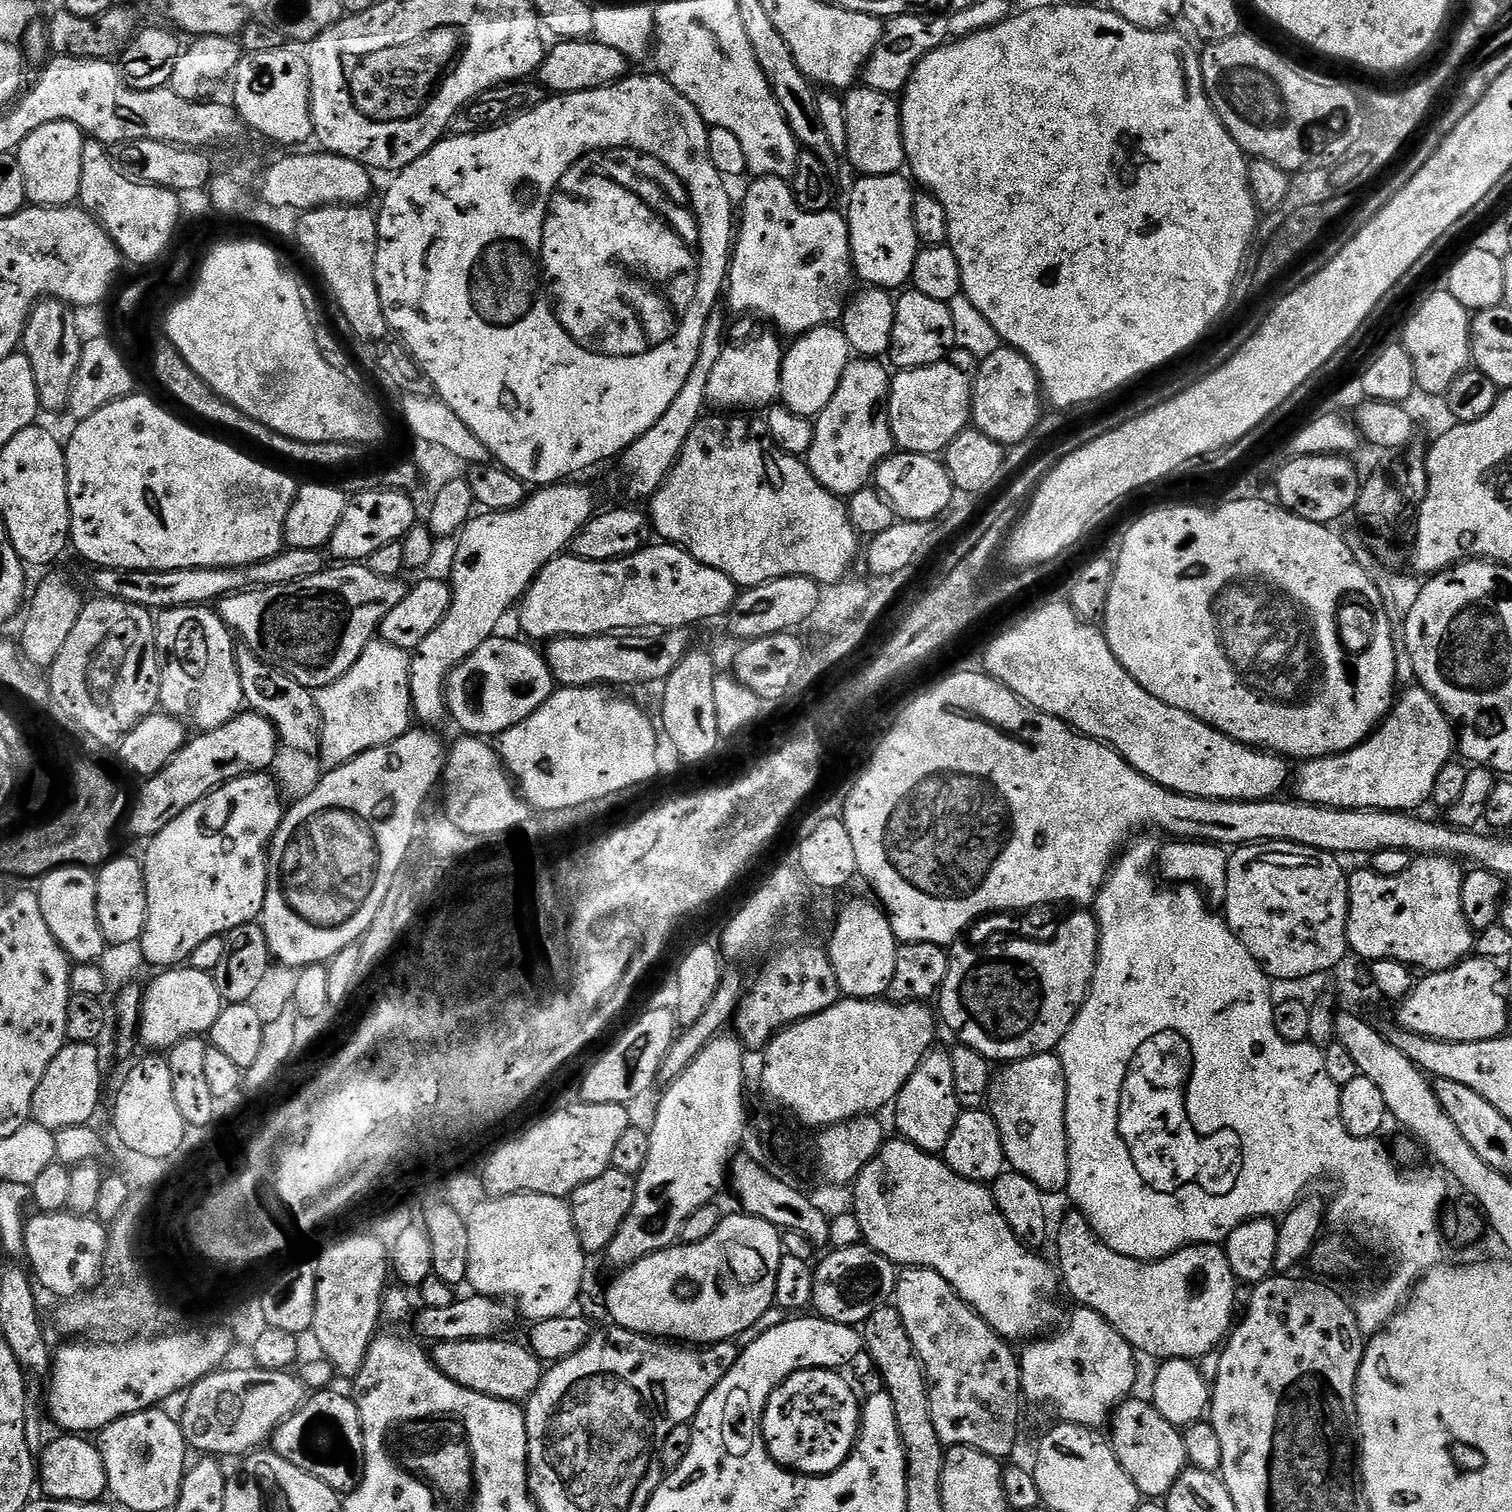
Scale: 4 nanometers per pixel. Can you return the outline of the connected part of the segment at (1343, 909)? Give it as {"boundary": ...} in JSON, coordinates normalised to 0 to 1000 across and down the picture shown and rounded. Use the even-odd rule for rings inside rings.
{"boundary":[[[845,556],[839,558],[824,558],[813,565],[808,605],[815,617],[841,647],[862,647],[872,643],[878,644],[886,641],[889,632],[892,632],[892,579],[884,569],[886,568],[880,563]]]}

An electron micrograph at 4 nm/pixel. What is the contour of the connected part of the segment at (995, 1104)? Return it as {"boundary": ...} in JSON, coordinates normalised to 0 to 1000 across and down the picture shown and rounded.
{"boundary":[[[690,696],[678,701],[670,701],[665,703],[664,706],[656,712],[656,718],[653,722],[653,735],[655,735],[660,745],[660,750],[663,753],[663,761],[666,772],[669,774],[676,776],[684,782],[691,790],[703,789],[708,779],[708,766],[706,765],[706,748],[705,747],[705,708],[702,705],[700,698]]]}

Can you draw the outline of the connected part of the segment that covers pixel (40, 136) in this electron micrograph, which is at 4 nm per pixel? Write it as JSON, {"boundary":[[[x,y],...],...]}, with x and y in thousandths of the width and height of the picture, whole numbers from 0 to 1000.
{"boundary":[[[33,81],[22,86],[12,99],[15,118],[17,118],[17,133],[25,138],[44,138],[53,131],[54,99],[57,91],[46,81]]]}

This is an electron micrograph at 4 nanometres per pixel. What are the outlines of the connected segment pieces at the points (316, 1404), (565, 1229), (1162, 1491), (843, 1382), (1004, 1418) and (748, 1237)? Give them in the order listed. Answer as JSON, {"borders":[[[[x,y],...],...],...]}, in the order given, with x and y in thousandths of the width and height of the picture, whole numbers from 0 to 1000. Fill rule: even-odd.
{"borders":[[[[209,919],[202,925],[201,929],[192,938],[187,940],[180,948],[179,960],[187,964],[194,967],[202,975],[208,975],[213,980],[226,988],[233,987],[239,980],[241,974],[241,952],[239,951],[239,940],[238,940],[237,928],[232,923],[227,923],[223,919]]],[[[353,788],[322,792],[309,806],[311,816],[311,835],[309,851],[315,857],[327,857],[341,860],[341,864],[350,874],[376,870],[386,849],[388,829],[380,811],[378,797],[375,793]]],[[[747,925],[738,932],[734,939],[739,967],[747,975],[750,983],[753,983],[755,990],[770,991],[779,980],[779,978],[786,970],[784,956],[781,945],[771,940],[769,935],[759,925]]],[[[534,905],[532,907],[528,907],[525,908],[525,909],[521,910],[518,915],[515,915],[515,917],[511,920],[507,927],[507,931],[505,933],[503,944],[505,946],[505,952],[507,954],[508,960],[515,968],[518,969],[522,973],[525,973],[530,976],[548,976],[553,972],[554,970],[557,970],[560,964],[562,964],[562,962],[563,961],[565,958],[567,951],[569,950],[569,943],[571,941],[571,929],[569,924],[567,925],[565,919],[563,918],[564,915],[562,913],[562,915],[557,909],[558,909],[552,905]]],[[[598,839],[593,845],[593,854],[591,855],[591,864],[594,869],[597,869],[597,877],[599,877],[599,882],[602,882],[602,888],[607,896],[611,904],[611,911],[614,912],[614,924],[615,925],[615,935],[618,938],[618,946],[620,946],[620,951],[627,958],[631,956],[642,956],[649,959],[649,962],[655,962],[659,964],[665,964],[672,958],[672,949],[675,947],[675,929],[676,921],[675,919],[675,900],[673,895],[669,895],[670,890],[660,883],[653,875],[641,864],[638,859],[632,855],[631,851],[614,839]]],[[[479,804],[475,813],[472,813],[470,819],[464,819],[464,821],[448,822],[437,828],[431,828],[427,832],[420,833],[415,839],[408,841],[399,857],[402,870],[405,872],[403,874],[408,878],[425,884],[454,888],[458,890],[484,888],[491,880],[496,880],[496,877],[499,877],[499,874],[513,862],[512,851],[515,848],[515,837],[520,829],[517,813],[504,806],[486,804]]]]}

